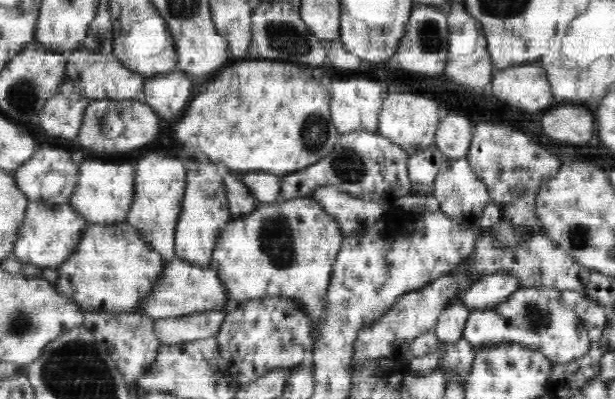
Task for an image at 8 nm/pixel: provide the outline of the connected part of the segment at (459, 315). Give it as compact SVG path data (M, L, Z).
M460 299L454 300L444 308L434 328L436 337L439 338L440 342L456 342L456 340L462 338L469 314L470 310Z

